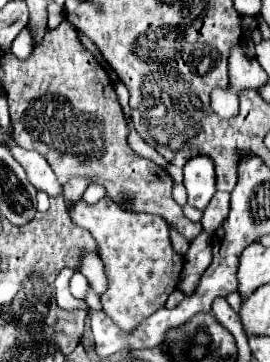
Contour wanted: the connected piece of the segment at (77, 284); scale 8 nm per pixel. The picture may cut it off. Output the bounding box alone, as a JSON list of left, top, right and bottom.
[69,271,87,300]

